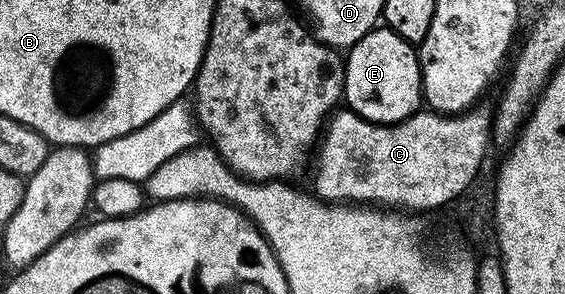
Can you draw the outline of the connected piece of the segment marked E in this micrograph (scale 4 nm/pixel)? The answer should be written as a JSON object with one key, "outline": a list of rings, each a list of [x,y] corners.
{"outline":[[[376,26],[372,32],[365,34],[350,48],[345,56],[343,70],[343,100],[346,107],[356,112],[362,120],[374,124],[396,124],[420,111],[423,100],[423,71],[419,69],[419,53],[416,45],[401,38],[393,29]]]}

